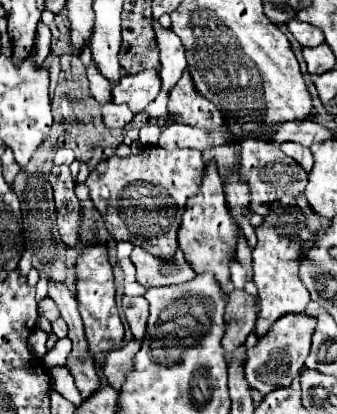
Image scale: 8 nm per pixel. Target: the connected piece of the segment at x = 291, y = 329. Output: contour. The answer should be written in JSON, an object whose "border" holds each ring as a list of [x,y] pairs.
{"border":[[[287,314],[281,320],[277,320],[271,330],[259,338],[259,342],[247,352],[247,366],[245,376],[251,388],[259,390],[261,394],[269,394],[277,388],[285,388],[301,374],[303,362],[309,354],[311,336],[315,330],[315,320],[305,314]]]}

